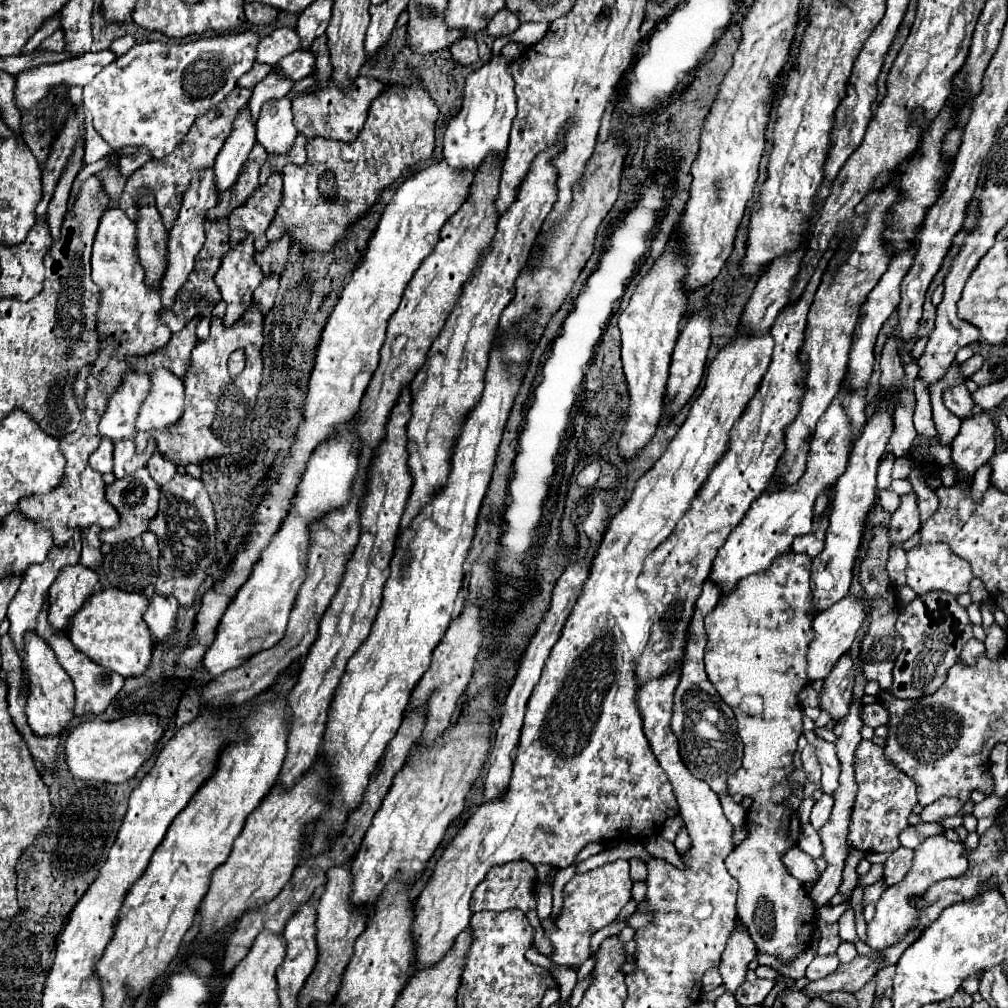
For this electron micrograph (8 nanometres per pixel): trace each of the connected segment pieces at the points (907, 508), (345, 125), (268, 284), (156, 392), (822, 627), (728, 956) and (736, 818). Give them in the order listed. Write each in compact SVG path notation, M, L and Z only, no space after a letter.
M915 494L901 496L901 506L897 508L897 512L891 514L889 536L891 536L891 546L895 548L901 548L921 528L919 510L917 510L915 500L917 500Z
M359 76L355 80L353 88L339 90L337 86L329 84L327 88L319 90L319 94L301 94L299 98L293 100L293 114L295 114L295 128L301 136L307 140L311 138L327 138L327 140L339 140L339 142L353 142L359 132L363 130L363 124L367 120L367 112L371 102L385 92L387 84Z
M269 276L261 282L261 286L253 292L253 300L255 304L259 306L259 310L263 314L267 314L275 302L275 294L277 294L277 288L279 288L279 278L277 276Z
M155 370L151 374L151 392L147 396L147 400L143 402L141 410L139 410L139 418L137 418L137 428L139 430L165 430L165 426L173 426L173 422L177 422L183 414L183 400L185 400L185 388L183 382L171 374L169 370Z
M847 594L845 598L841 598L841 602L835 602L833 606L829 606L829 610L825 612L819 612L813 620L813 630L815 630L815 640L809 644L809 652L807 652L807 662L809 662L809 680L823 680L829 676L829 672L833 670L835 662L839 660L841 654L845 654L859 628L863 626L863 620L865 620L865 604L863 604L863 598L861 596L855 596L855 594Z
M735 926L719 964L719 972L723 976L723 984L729 994L735 994L737 988L745 982L747 966L753 958L755 958L753 940L743 928Z
M719 794L719 800L721 800L721 806L723 806L725 818L733 826L743 826L745 824L745 810L737 802L733 802L733 798L729 794Z

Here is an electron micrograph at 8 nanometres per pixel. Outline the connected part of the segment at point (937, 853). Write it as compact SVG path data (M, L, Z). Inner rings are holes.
M943 834L927 838L915 850L913 868L905 874L905 878L899 884L885 888L883 896L879 898L875 906L875 916L867 926L867 944L875 950L885 950L889 946L899 944L905 938L905 934L909 934L917 926L919 910L915 908L915 900L921 898L921 894L925 894L925 890L935 882L945 878L957 878L965 874L965 870L967 870L967 850L961 842L951 842Z

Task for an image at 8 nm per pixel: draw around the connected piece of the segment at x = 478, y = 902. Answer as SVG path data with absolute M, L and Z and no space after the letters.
M517 860L489 870L485 880L475 888L471 898L471 912L479 910L509 910L519 908L523 912L535 906L535 868L531 862Z

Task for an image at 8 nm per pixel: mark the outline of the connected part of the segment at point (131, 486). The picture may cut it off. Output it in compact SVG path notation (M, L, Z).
M145 468L137 470L135 474L123 478L123 480L115 480L113 484L105 486L105 494L107 494L109 504L113 504L117 508L117 512L121 516L121 524L119 524L119 528L113 528L113 530L101 530L101 534L99 534L101 542L117 544L117 542L133 540L133 538L141 536L149 528L149 522L157 516L157 510L159 510L159 486L153 482L153 478L149 476L149 472Z

